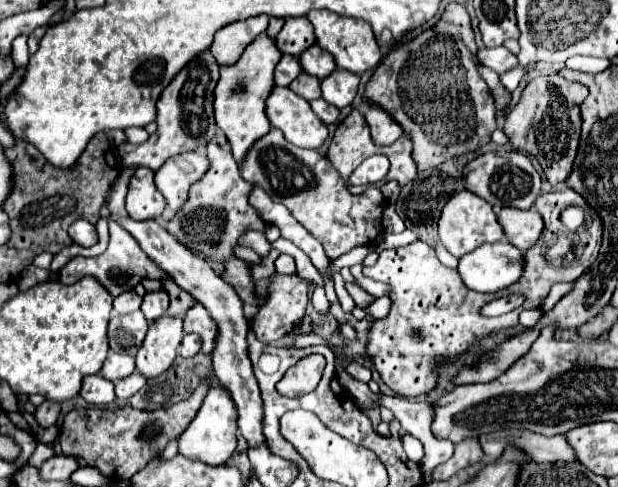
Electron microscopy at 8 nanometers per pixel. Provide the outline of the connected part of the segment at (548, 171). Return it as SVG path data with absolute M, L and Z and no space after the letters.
M537 76L525 86L517 106L505 116L503 132L509 136L513 148L535 156L553 186L565 182L571 174L581 136L579 106L587 94L589 90L579 82L561 76Z

